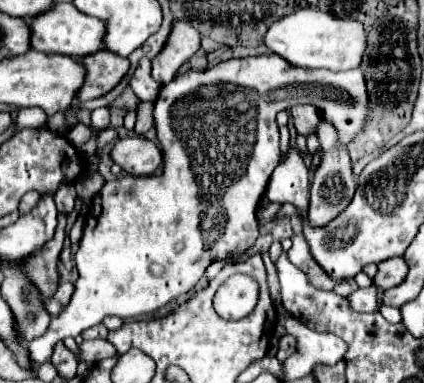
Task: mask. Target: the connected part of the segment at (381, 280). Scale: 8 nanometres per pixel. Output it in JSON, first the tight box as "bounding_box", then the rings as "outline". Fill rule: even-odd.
{"bounding_box":[372,257,408,289],"outline":[[[394,257],[394,261],[382,261],[382,265],[378,265],[378,273],[372,279],[372,283],[378,289],[390,289],[390,287],[400,285],[406,273],[408,273],[406,261],[402,257]]]}

